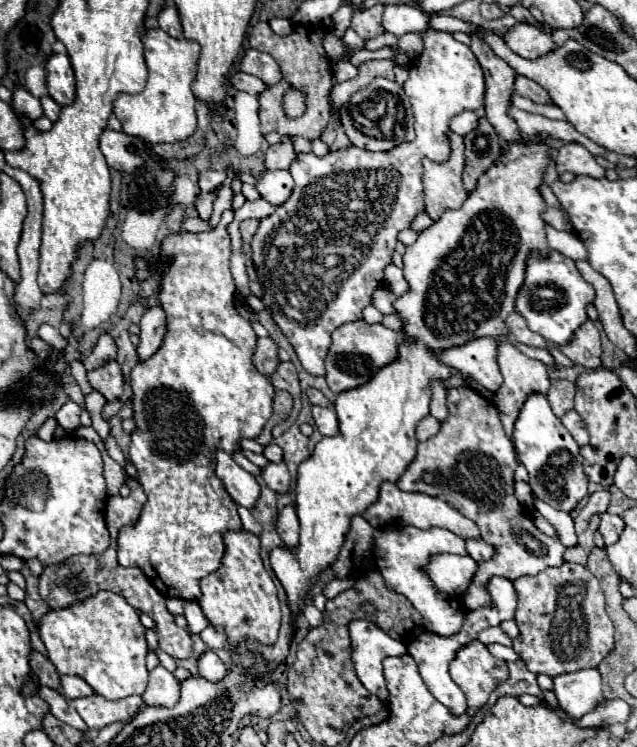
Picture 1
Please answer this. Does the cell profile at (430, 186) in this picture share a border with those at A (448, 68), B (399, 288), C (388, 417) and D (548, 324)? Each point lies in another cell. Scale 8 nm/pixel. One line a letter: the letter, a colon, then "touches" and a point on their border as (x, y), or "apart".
A: touches (434, 162)
B: apart
C: touches (453, 208)
D: apart

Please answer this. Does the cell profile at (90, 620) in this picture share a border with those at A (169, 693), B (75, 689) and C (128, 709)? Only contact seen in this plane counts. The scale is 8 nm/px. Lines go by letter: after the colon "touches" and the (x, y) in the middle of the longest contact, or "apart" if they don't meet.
A: touches (147, 684)
B: touches (82, 678)
C: touches (116, 699)

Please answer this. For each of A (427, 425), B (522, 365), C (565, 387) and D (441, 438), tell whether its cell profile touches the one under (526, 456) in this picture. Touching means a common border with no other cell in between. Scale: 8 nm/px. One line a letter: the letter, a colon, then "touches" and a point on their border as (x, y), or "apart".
A: apart
B: touches (522, 407)
C: touches (551, 408)
D: touches (514, 449)

